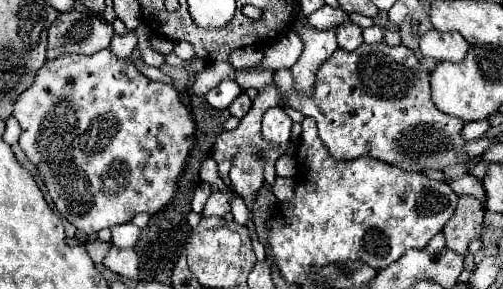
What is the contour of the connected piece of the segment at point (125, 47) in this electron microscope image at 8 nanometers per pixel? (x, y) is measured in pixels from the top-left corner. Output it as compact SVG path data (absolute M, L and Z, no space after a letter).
M131 32L115 34L115 36L111 38L111 44L109 44L109 48L111 48L113 54L117 54L117 56L121 56L121 58L129 58L129 60L133 60L133 58L131 58L133 46L135 46L135 34L131 34Z

